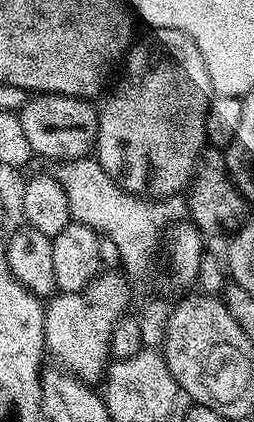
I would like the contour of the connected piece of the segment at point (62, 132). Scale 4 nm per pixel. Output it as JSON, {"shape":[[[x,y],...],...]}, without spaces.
{"shape":[[[36,93],[17,111],[32,155],[52,158],[52,163],[86,158],[96,149],[100,111],[88,99],[64,94]]]}

